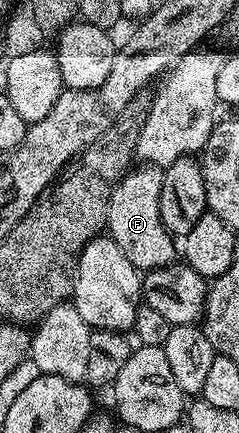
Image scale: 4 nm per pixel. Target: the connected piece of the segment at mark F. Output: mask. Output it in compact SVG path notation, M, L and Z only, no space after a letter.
M135 166L111 191L111 201L107 207L107 226L111 240L121 246L125 258L133 262L140 273L152 272L154 268L164 268L177 260L177 240L165 230L161 222L161 182L163 168L159 166Z

